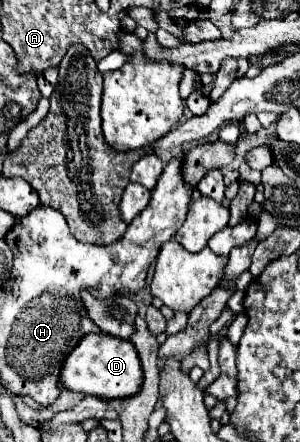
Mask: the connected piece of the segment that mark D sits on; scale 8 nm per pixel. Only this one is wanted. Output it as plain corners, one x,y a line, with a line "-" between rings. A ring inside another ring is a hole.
103,333
85,335
85,339
79,341
63,363
61,383
65,389
79,391
83,395
97,395
101,399
129,399
137,395
143,385
143,369
137,349
131,341
107,337

